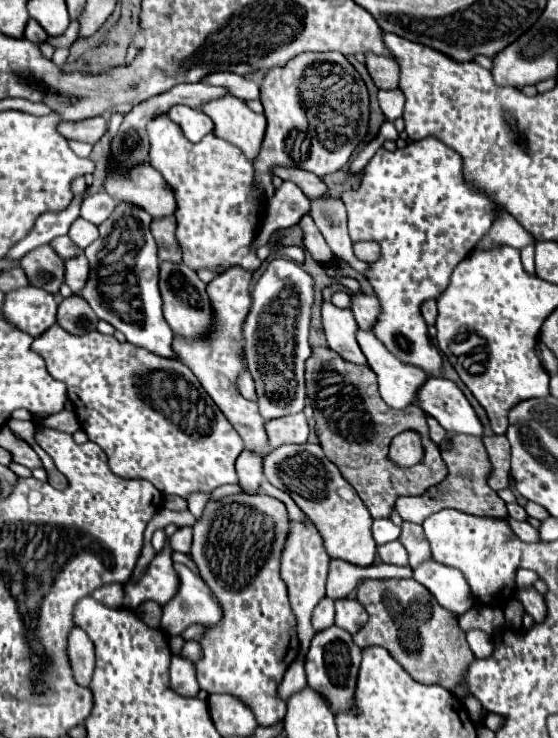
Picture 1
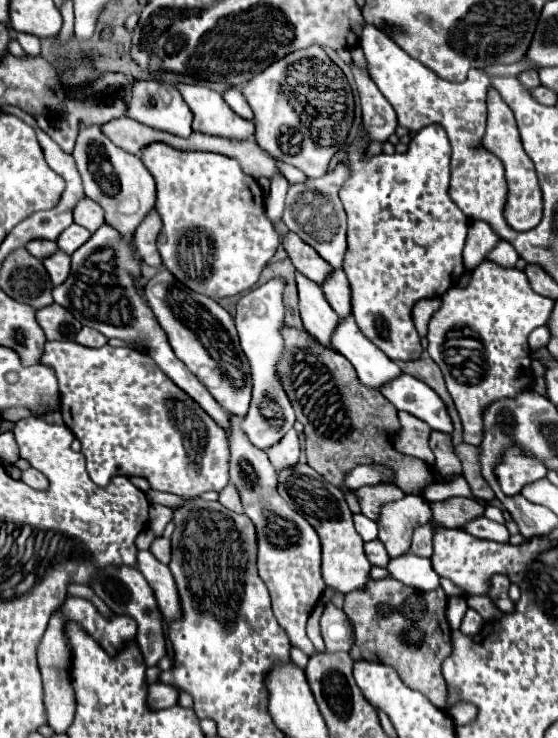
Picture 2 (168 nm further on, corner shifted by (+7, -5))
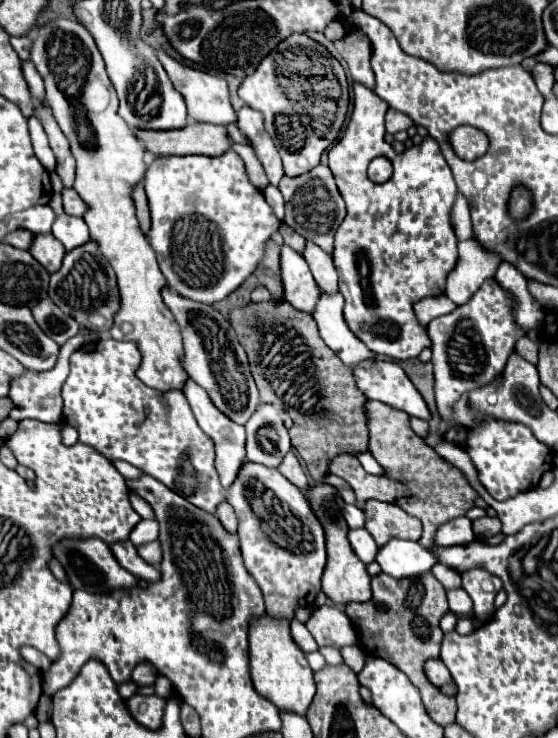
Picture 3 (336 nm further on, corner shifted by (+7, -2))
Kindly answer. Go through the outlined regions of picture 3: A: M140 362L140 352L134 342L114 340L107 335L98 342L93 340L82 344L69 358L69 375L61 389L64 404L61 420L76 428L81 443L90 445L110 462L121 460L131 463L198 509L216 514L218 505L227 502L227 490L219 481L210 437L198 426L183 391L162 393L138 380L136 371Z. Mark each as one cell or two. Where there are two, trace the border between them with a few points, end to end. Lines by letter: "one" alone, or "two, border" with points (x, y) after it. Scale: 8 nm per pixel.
A: one

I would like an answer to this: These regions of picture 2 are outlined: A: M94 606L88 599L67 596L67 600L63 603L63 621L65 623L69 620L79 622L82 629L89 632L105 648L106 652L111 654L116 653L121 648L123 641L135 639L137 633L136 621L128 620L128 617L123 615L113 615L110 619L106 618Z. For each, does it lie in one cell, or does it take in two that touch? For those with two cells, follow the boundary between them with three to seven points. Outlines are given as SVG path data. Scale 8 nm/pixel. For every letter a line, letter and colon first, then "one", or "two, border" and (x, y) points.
A: one

